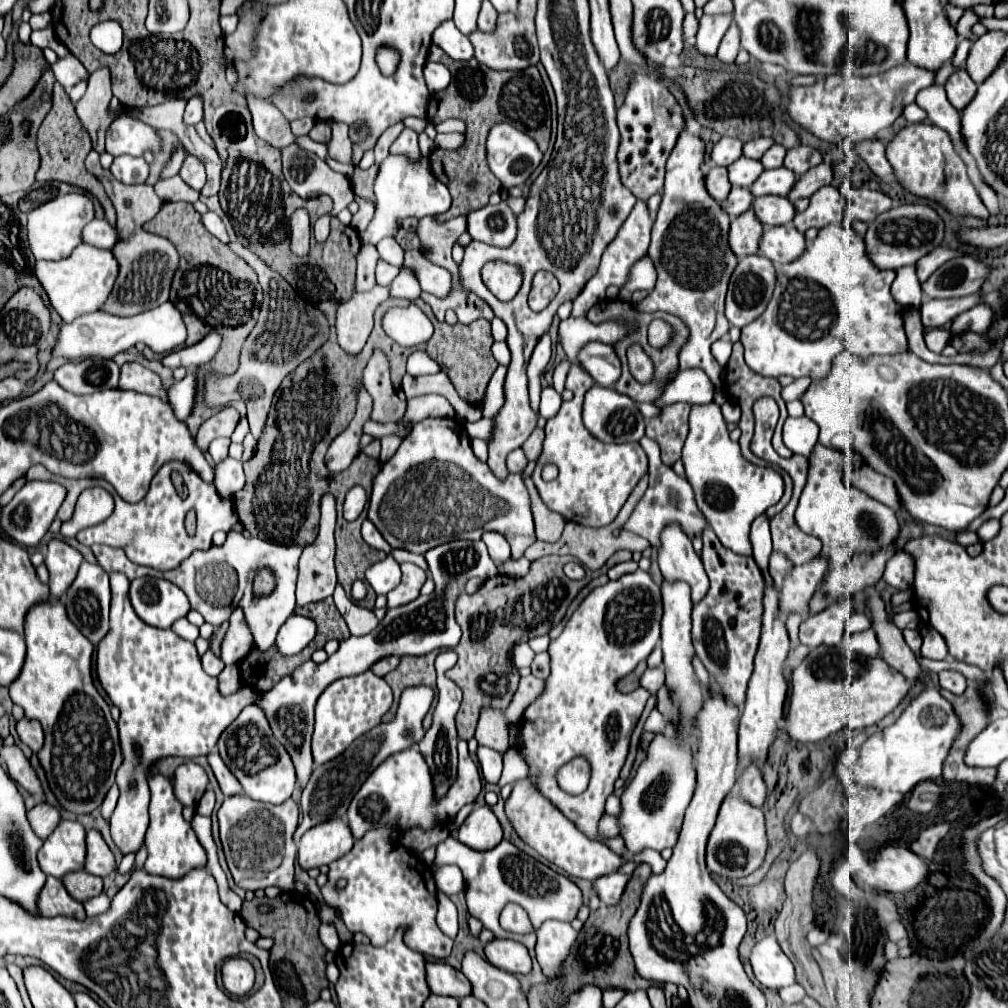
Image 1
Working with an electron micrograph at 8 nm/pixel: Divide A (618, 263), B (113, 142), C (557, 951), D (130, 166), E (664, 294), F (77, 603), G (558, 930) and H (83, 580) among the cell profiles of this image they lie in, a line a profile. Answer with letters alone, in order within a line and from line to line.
A
B
C G
D
E
F H

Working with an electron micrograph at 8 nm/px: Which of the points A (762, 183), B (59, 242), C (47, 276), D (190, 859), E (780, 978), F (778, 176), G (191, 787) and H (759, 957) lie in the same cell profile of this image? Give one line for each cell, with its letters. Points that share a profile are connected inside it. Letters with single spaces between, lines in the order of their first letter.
A F
B
C
D
E H
G

